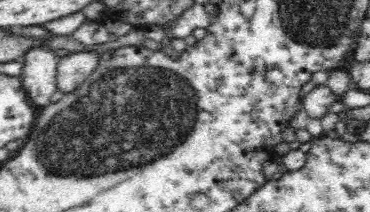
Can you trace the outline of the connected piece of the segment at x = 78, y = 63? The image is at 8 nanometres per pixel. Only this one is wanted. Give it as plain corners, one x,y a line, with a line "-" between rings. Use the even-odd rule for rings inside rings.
94,51
70,53
57,64
57,90
66,93
80,88
98,66
99,56

